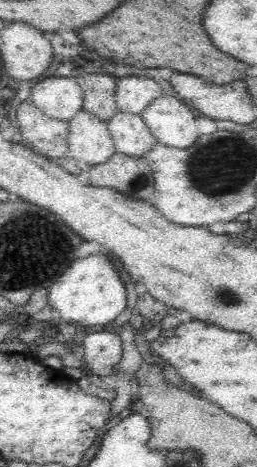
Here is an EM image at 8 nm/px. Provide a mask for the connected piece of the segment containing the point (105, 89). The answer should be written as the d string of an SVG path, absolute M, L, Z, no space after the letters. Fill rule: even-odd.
M81 73L74 78L83 90L83 111L107 122L119 110L114 98L116 77Z

